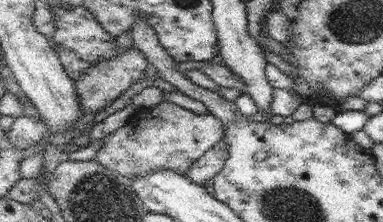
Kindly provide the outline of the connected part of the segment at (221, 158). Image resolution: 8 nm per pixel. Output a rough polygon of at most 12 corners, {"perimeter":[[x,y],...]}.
{"perimeter":[[218,141],[188,169],[200,187],[212,181],[228,159],[228,145]]}

